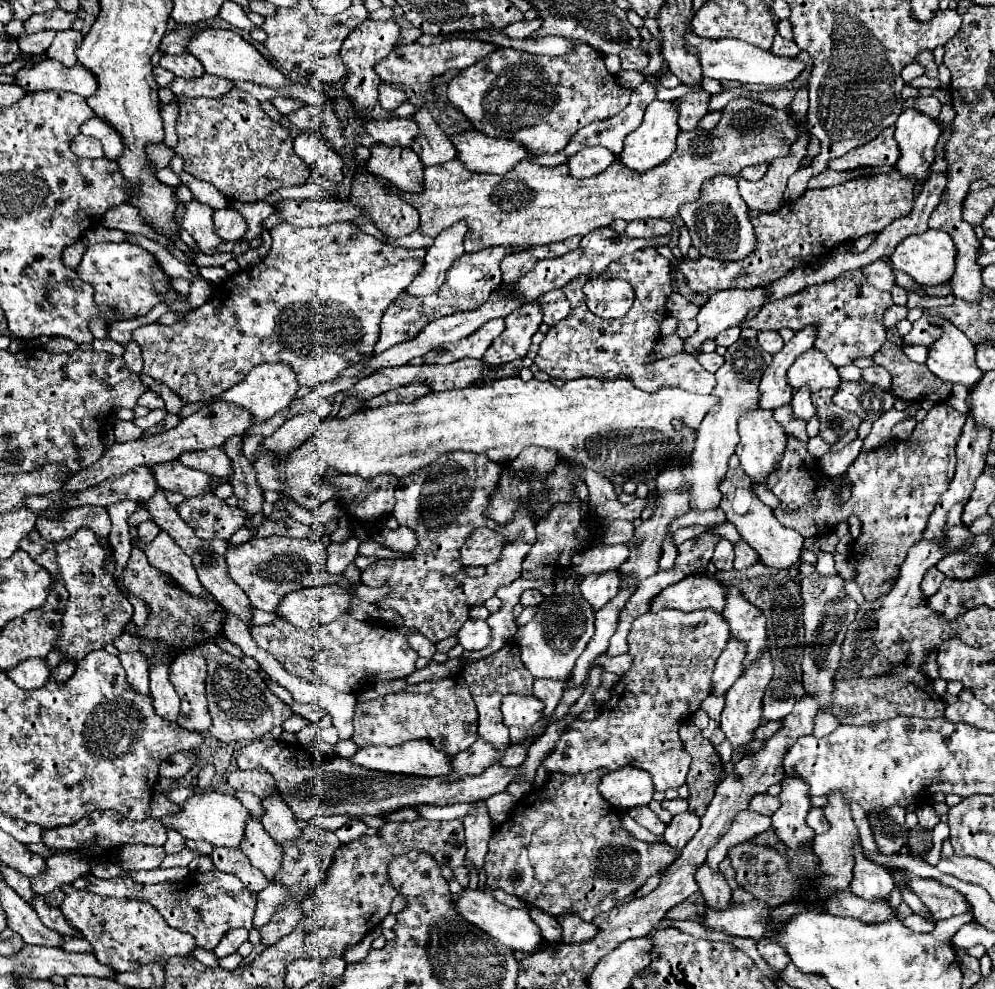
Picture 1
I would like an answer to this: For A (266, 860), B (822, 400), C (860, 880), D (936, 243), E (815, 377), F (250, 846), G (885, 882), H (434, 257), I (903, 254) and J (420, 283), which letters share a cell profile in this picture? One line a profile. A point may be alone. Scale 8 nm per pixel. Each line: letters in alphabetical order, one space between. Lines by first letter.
A F
B
C G
D I
E
H J

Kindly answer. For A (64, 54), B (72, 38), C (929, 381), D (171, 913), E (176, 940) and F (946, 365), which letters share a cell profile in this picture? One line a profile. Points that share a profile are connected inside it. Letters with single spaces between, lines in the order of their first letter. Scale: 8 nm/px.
A B
C
D
E
F

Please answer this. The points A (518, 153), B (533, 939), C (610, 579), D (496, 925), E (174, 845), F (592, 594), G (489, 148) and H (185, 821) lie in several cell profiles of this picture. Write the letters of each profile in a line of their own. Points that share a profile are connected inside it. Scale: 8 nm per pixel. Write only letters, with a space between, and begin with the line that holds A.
A G
B D
C F
E
H

